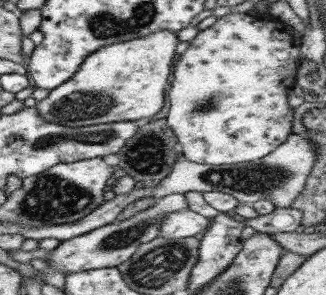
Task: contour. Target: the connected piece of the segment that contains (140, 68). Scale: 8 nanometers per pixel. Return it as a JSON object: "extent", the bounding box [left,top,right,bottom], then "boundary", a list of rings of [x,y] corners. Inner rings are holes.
{"extent":[35,29,179,127],"boundary":[[[161,29],[131,41],[104,45],[95,53],[88,55],[75,75],[65,84],[53,89],[45,99],[36,104],[35,108],[45,121],[65,127],[150,120],[153,115],[161,111],[165,103],[165,89],[169,85],[171,71],[174,71],[173,59],[175,59],[175,48],[179,42],[177,33],[169,29]]]}

